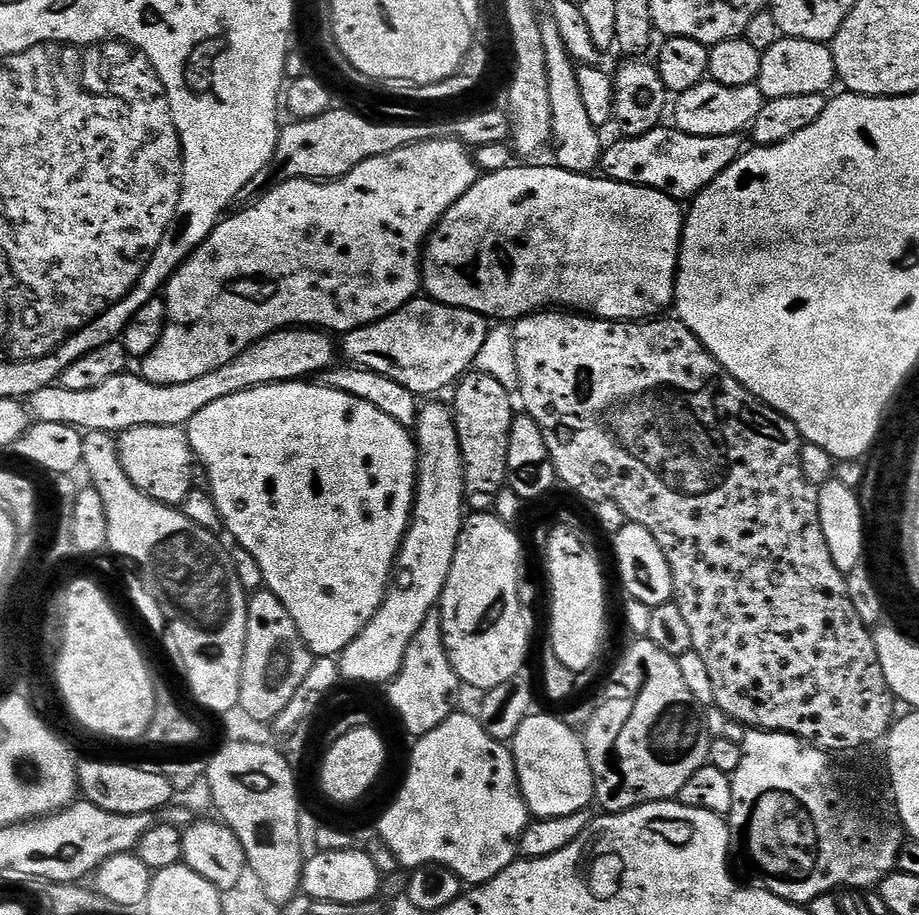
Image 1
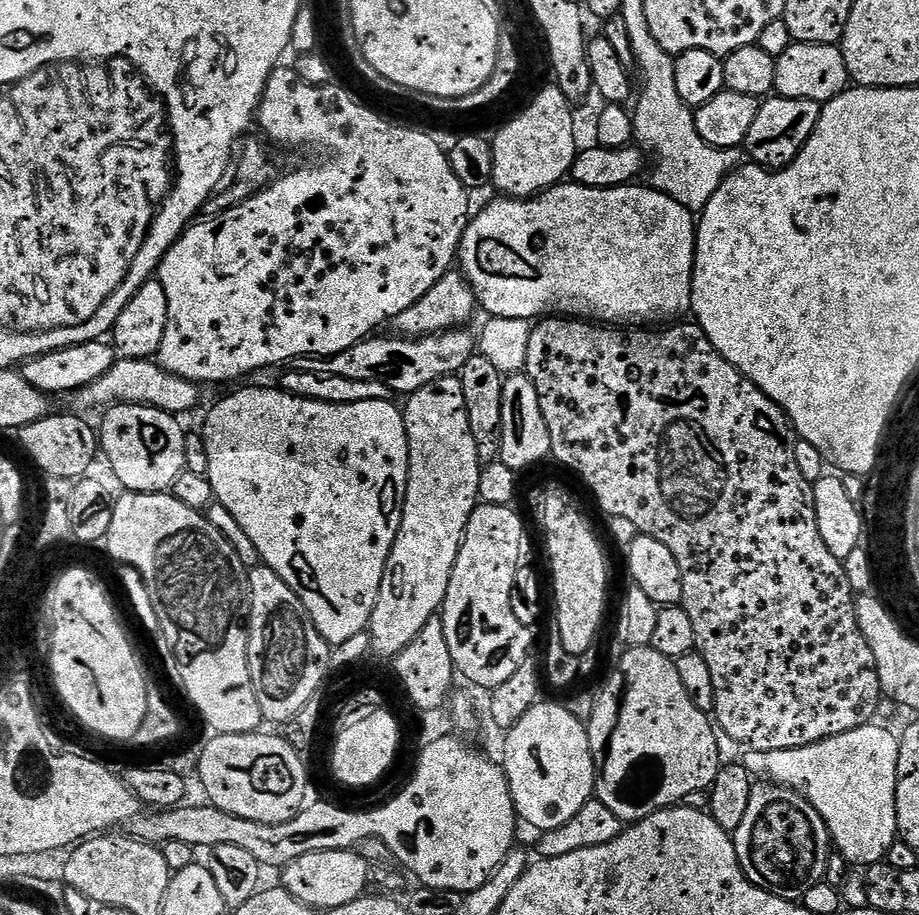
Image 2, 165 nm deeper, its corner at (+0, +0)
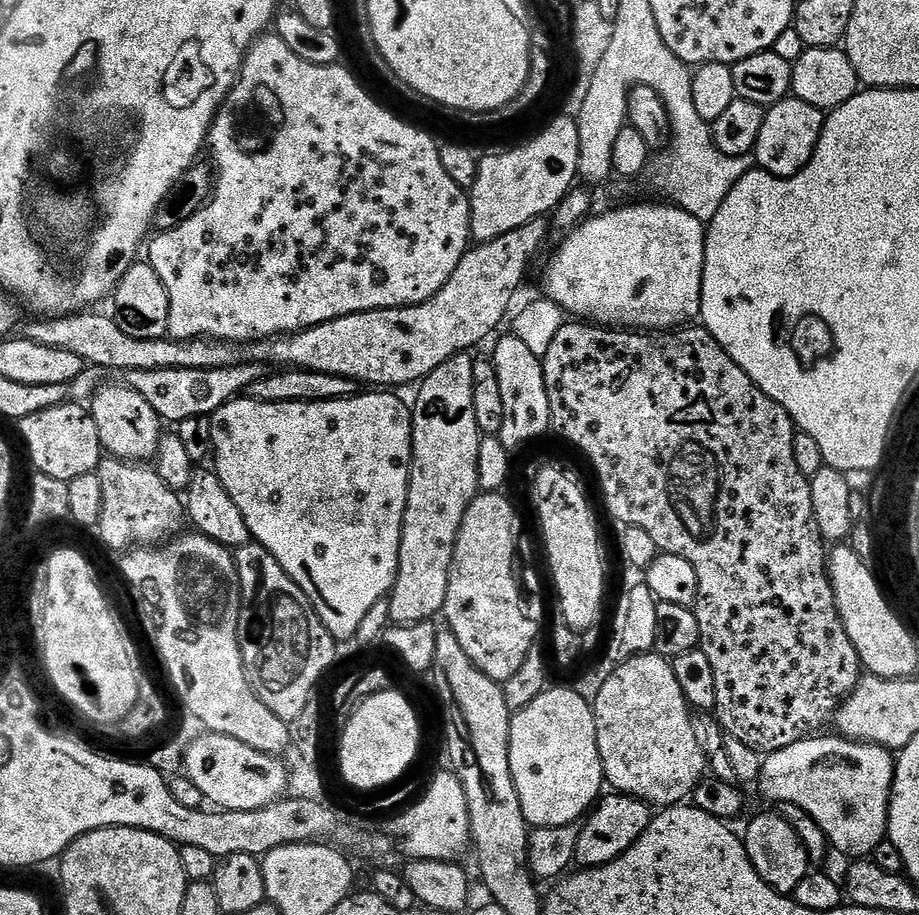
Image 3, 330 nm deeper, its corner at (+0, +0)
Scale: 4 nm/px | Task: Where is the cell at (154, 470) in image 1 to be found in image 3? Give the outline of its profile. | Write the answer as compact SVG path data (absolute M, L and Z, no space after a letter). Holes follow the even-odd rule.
M108 382L92 397L90 411L94 426L98 426L101 449L109 457L129 462L148 462L155 457L162 435L162 421L154 406L150 406L150 402L142 398L142 394L123 382Z

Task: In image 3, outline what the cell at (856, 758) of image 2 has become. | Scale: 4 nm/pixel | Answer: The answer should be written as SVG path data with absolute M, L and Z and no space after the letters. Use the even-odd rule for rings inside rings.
M824 735L811 736L783 750L767 753L762 760L757 789L773 803L784 801L801 806L822 827L833 849L853 859L869 857L887 837L895 757L880 744Z

